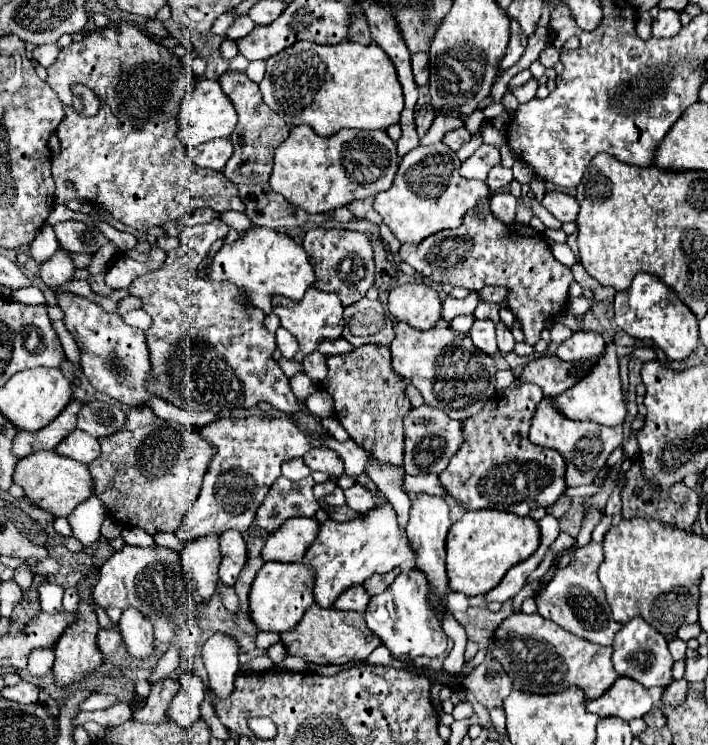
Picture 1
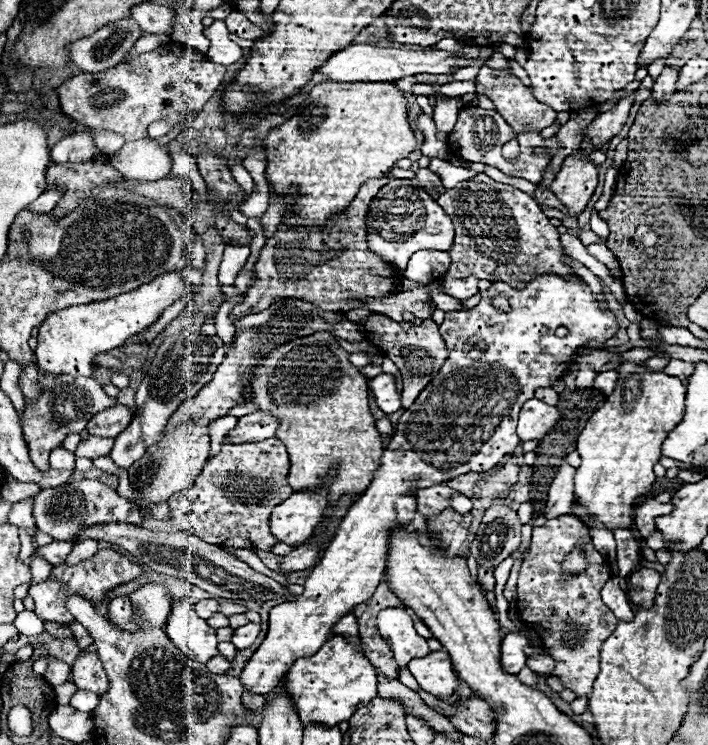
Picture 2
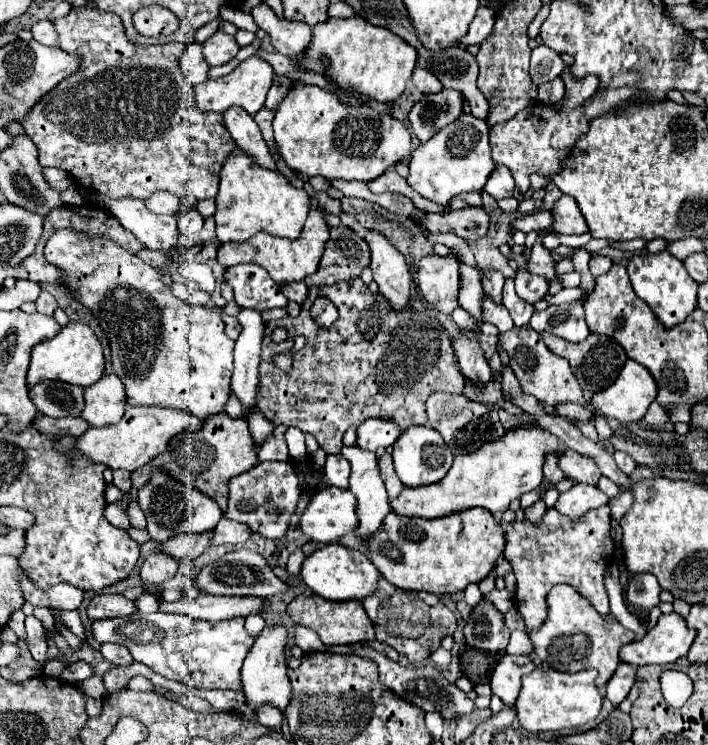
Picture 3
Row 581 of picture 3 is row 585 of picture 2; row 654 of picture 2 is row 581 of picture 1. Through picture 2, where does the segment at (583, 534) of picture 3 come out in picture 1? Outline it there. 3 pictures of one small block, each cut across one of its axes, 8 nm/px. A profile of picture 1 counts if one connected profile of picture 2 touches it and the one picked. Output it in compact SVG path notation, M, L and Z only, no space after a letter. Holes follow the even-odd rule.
M590 542L584 548L576 548L572 562L566 568L558 568L556 576L538 592L536 604L538 614L554 620L560 628L576 634L578 638L584 638L588 642L600 644L600 646L612 646L616 632L622 628L612 616L610 608L606 604L602 584L598 580L598 566L602 562L602 544Z

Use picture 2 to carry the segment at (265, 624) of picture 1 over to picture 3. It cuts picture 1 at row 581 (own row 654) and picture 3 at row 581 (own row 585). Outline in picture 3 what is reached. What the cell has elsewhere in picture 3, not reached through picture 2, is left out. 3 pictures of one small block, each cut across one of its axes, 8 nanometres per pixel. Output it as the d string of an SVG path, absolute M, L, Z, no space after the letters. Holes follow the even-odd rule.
M326 544L312 552L302 564L302 578L306 586L326 600L364 600L378 588L380 572L360 550L350 550L340 544Z

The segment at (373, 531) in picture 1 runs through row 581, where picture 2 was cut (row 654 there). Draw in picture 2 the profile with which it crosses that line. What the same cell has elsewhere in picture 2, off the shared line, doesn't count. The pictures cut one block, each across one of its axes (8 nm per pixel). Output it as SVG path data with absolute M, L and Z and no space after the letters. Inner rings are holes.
M344 636L330 638L310 658L298 658L286 674L288 694L292 696L304 726L318 722L332 728L344 720L350 720L358 708L364 708L376 696L376 684L376 670L366 658L362 642L348 642Z

